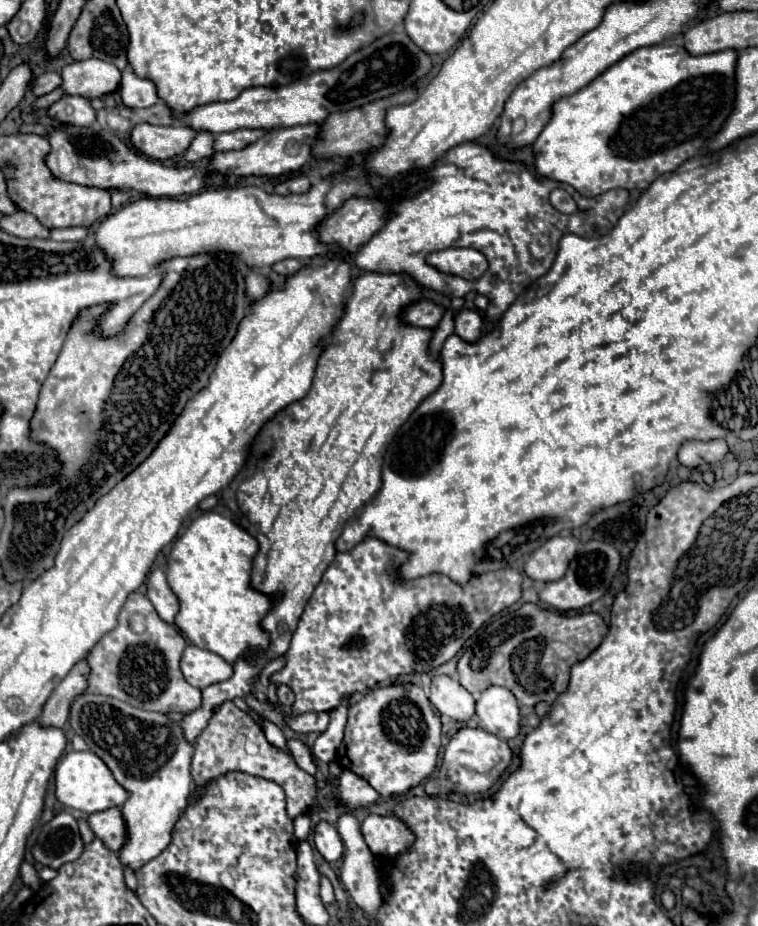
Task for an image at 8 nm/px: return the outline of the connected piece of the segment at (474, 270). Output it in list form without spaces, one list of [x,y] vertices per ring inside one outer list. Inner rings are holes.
[[[446,248],[432,252],[426,256],[426,262],[440,272],[454,274],[466,280],[480,278],[488,268],[486,256],[474,248]]]

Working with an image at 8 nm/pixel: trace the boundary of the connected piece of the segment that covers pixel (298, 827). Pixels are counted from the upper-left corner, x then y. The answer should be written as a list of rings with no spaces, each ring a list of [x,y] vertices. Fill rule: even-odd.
[[[302,814],[302,816],[294,818],[294,834],[300,842],[308,838],[308,834],[310,834],[310,816],[308,814]]]

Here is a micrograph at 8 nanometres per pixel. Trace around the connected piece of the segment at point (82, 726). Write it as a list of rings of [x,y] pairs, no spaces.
[[[82,694],[72,702],[70,726],[104,760],[116,782],[130,792],[130,798],[122,806],[126,842],[118,850],[118,860],[124,868],[138,872],[140,866],[156,858],[170,844],[172,828],[188,804],[194,746],[184,740],[180,724],[166,714],[146,712],[98,694]]]

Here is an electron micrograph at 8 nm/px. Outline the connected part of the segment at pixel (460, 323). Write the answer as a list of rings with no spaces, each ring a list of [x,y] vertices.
[[[462,310],[454,318],[454,332],[466,342],[476,342],[482,336],[480,326],[482,326],[482,316],[478,310]]]

